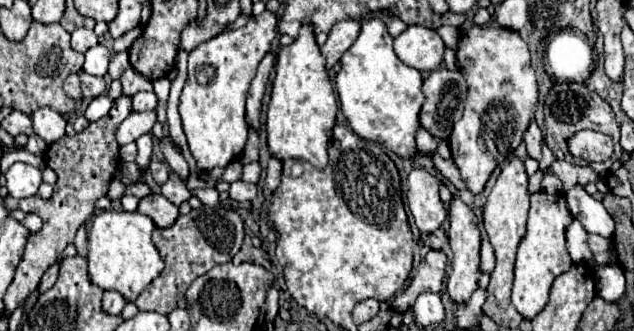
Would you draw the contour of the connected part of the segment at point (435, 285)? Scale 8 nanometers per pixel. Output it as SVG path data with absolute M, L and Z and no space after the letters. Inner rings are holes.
M429 251L425 255L425 259L421 261L411 283L393 299L391 307L397 313L405 313L421 293L425 293L425 291L441 293L441 285L445 279L445 267L447 267L445 253L443 251Z

